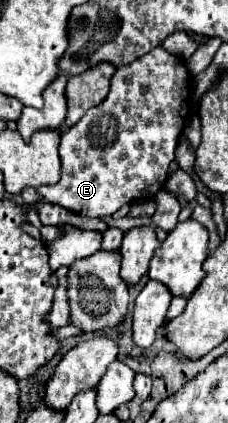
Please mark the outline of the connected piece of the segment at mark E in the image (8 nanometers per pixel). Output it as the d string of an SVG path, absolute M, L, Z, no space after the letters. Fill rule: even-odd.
M163 46L153 48L145 56L127 66L119 66L111 78L107 98L87 110L87 114L61 132L61 180L55 186L39 188L37 192L51 204L59 204L81 216L111 216L123 204L155 196L167 180L169 164L175 158L175 148L189 116L189 72L185 62L167 52Z

